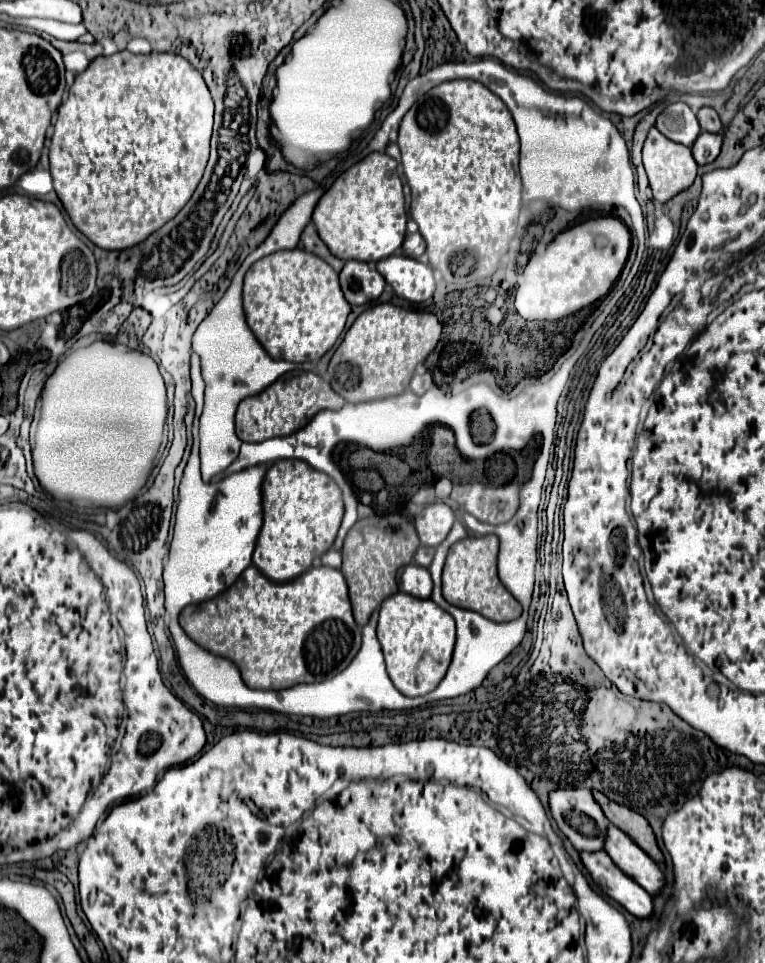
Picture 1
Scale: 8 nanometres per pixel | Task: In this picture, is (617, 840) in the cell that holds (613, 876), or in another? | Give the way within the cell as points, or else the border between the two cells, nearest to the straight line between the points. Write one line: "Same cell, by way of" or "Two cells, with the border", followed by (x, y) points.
Two cells, with the border (605, 851), (624, 874), (630, 876), (634, 882), (637, 882), (653, 897)

